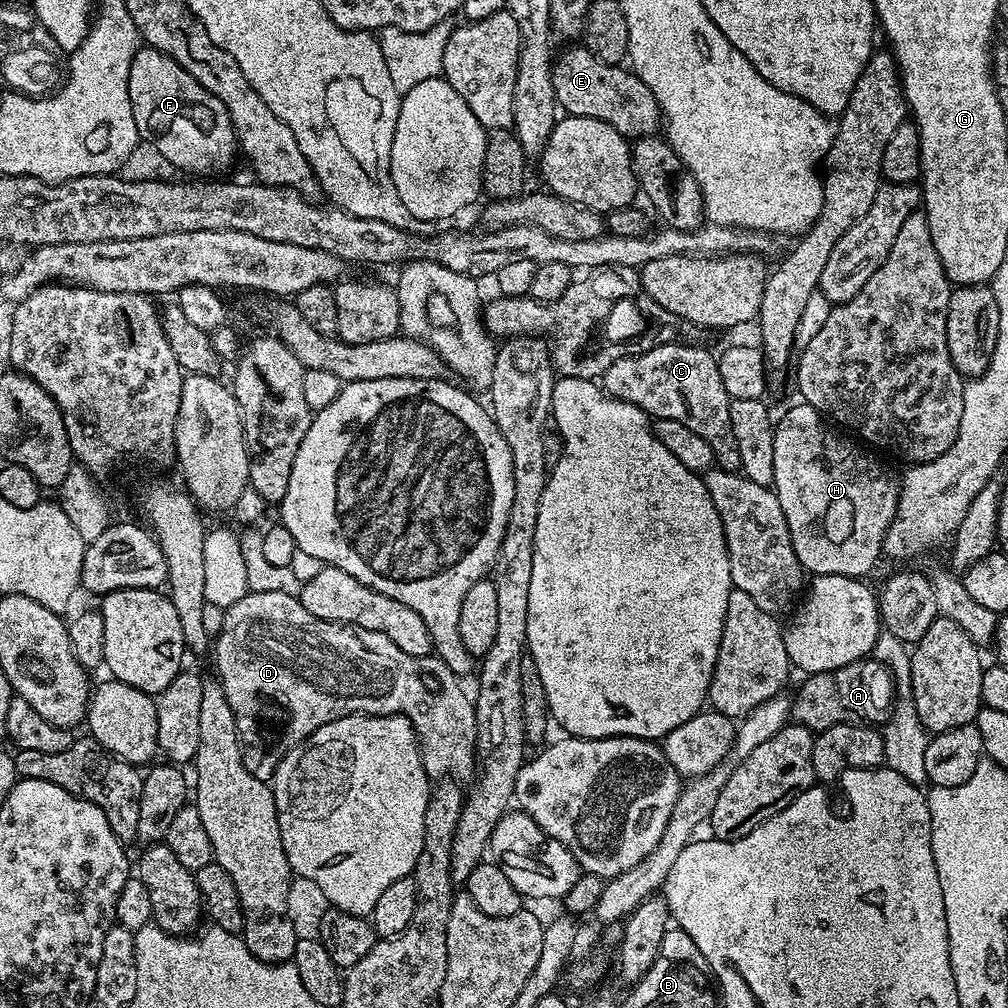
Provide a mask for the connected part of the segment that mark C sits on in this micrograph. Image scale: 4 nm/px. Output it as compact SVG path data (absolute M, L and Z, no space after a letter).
M656 344L645 352L633 351L626 358L618 358L618 362L614 362L614 366L610 366L610 370L604 372L602 387L608 395L638 406L650 418L676 419L684 423L710 444L715 463L721 469L728 472L739 469L738 442L734 442L734 426L730 426L730 397L726 394L726 386L722 386L720 361L715 355L711 356L706 349L699 348L696 344Z

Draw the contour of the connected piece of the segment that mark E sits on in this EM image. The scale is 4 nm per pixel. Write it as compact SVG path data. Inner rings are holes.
M577 46L561 56L559 53L553 61L552 81L557 105L567 115L598 118L598 122L614 126L614 130L629 138L654 136L661 131L662 113L650 86L627 67L594 58L586 47Z

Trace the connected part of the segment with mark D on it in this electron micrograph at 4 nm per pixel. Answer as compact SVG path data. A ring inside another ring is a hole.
M249 591L247 596L242 597L238 602L234 602L224 609L224 621L222 630L214 636L214 652L216 648L216 669L215 675L220 681L226 694L226 702L230 702L230 710L234 710L234 722L236 732L240 736L240 753L244 759L246 770L254 774L254 778L271 781L277 766L282 762L282 758L293 748L303 744L304 739L314 734L322 726L334 722L343 716L404 716L412 724L416 732L416 738L420 742L420 757L424 763L426 774L430 778L461 778L460 776L471 777L477 767L476 759L476 706L471 695L464 693L461 677L456 676L442 662L440 657L433 654L431 656L411 656L406 654L406 650L398 650L386 634L378 634L374 630L358 628L354 624L339 624L333 620L323 620L314 618L306 606L300 604L296 596L286 593L256 593Z

